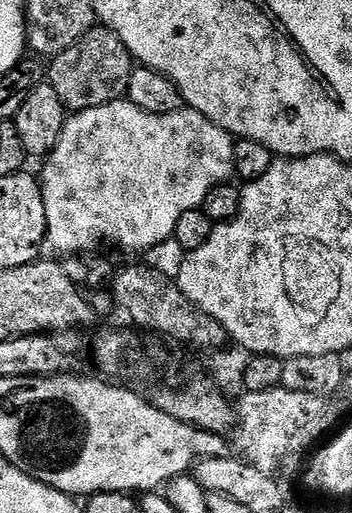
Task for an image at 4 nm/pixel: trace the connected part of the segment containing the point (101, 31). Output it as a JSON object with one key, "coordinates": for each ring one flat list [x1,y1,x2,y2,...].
{"coordinates":[[97,24,88,30,71,48,59,52,47,66,47,80,55,88,66,111,76,112,99,108,103,104,122,101,127,95,127,84,135,63,129,49,107,27]]}

